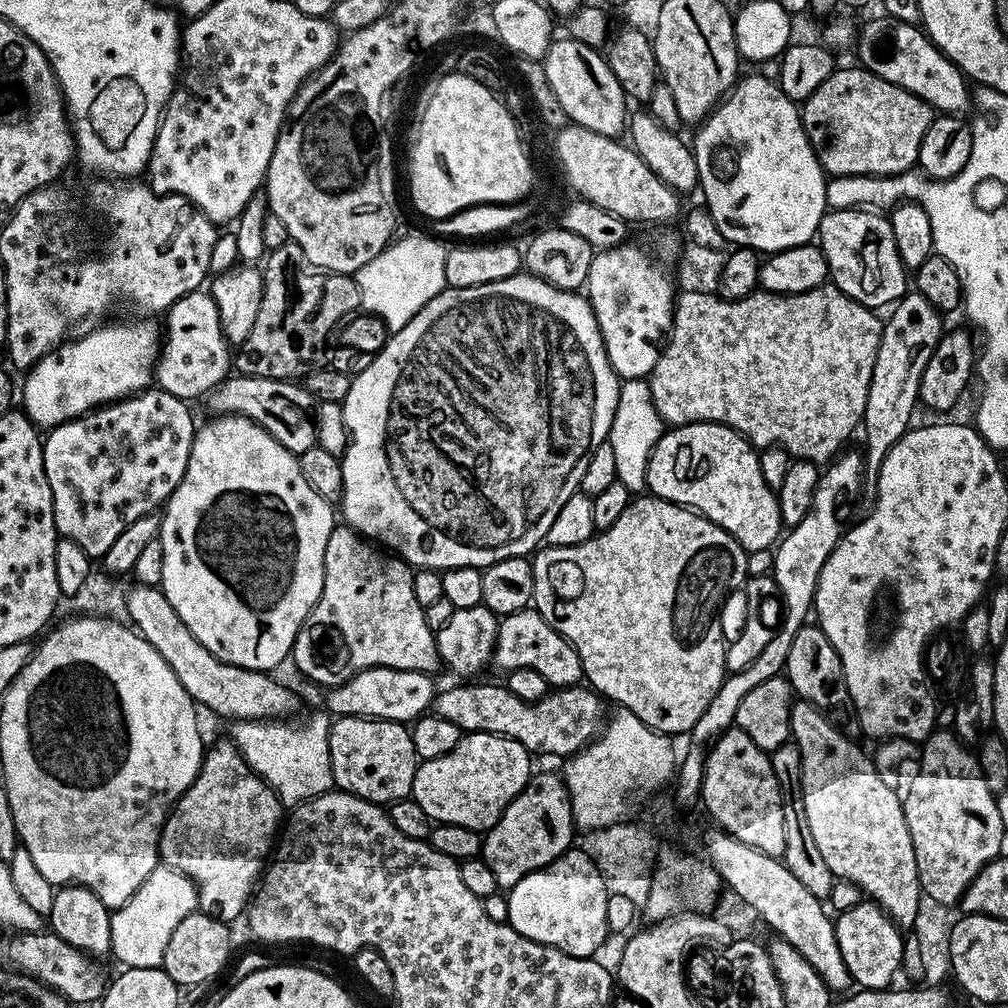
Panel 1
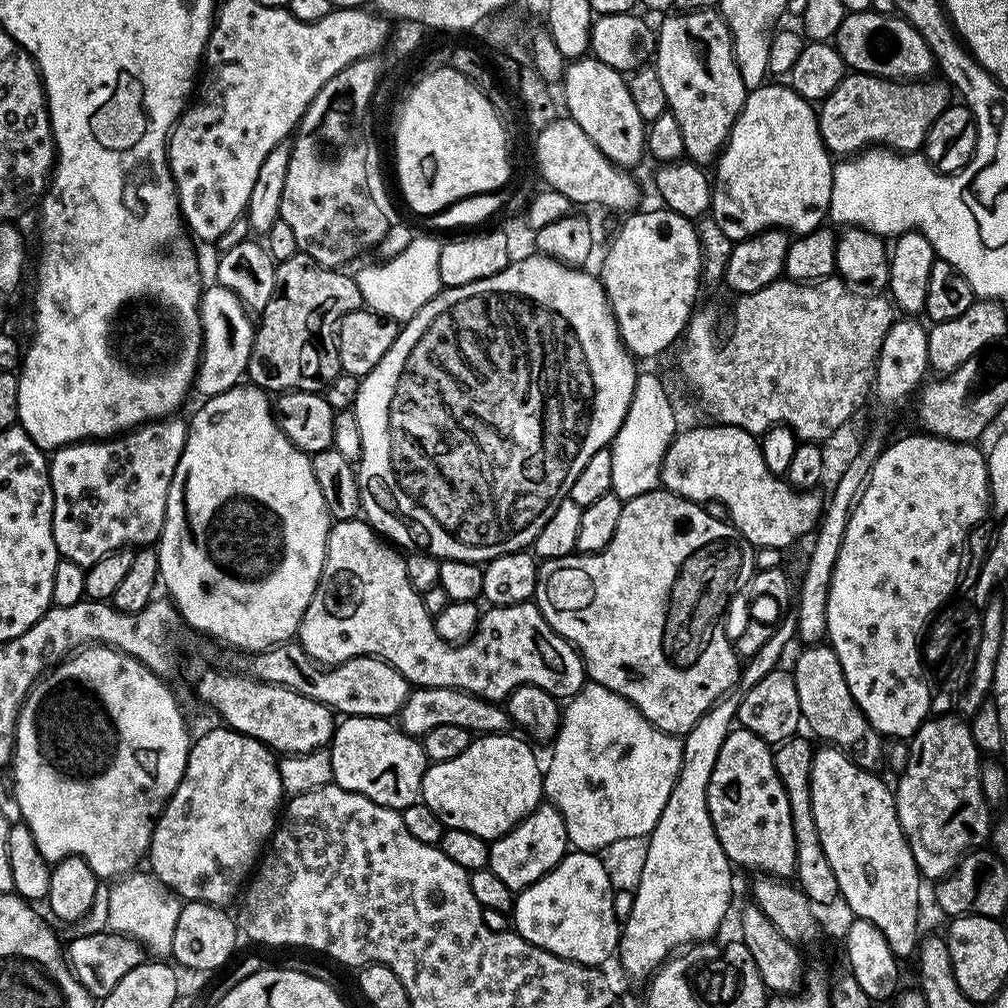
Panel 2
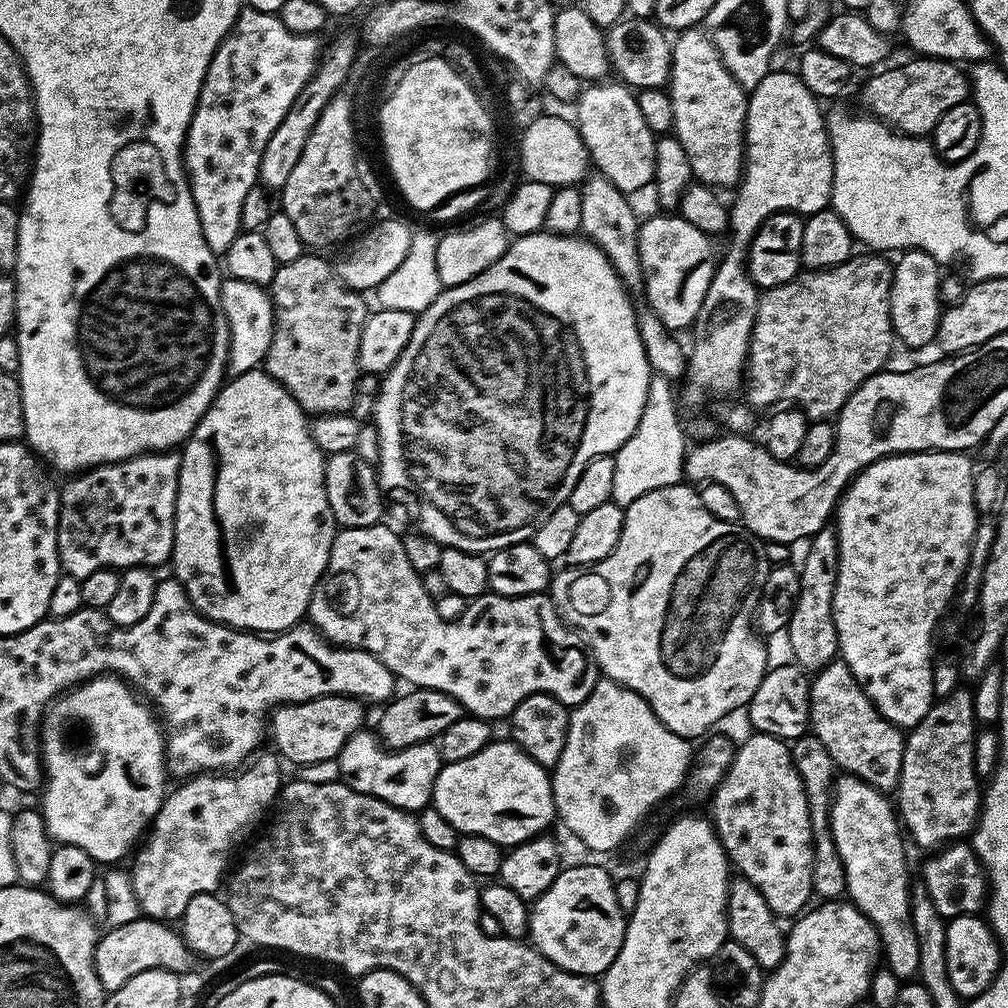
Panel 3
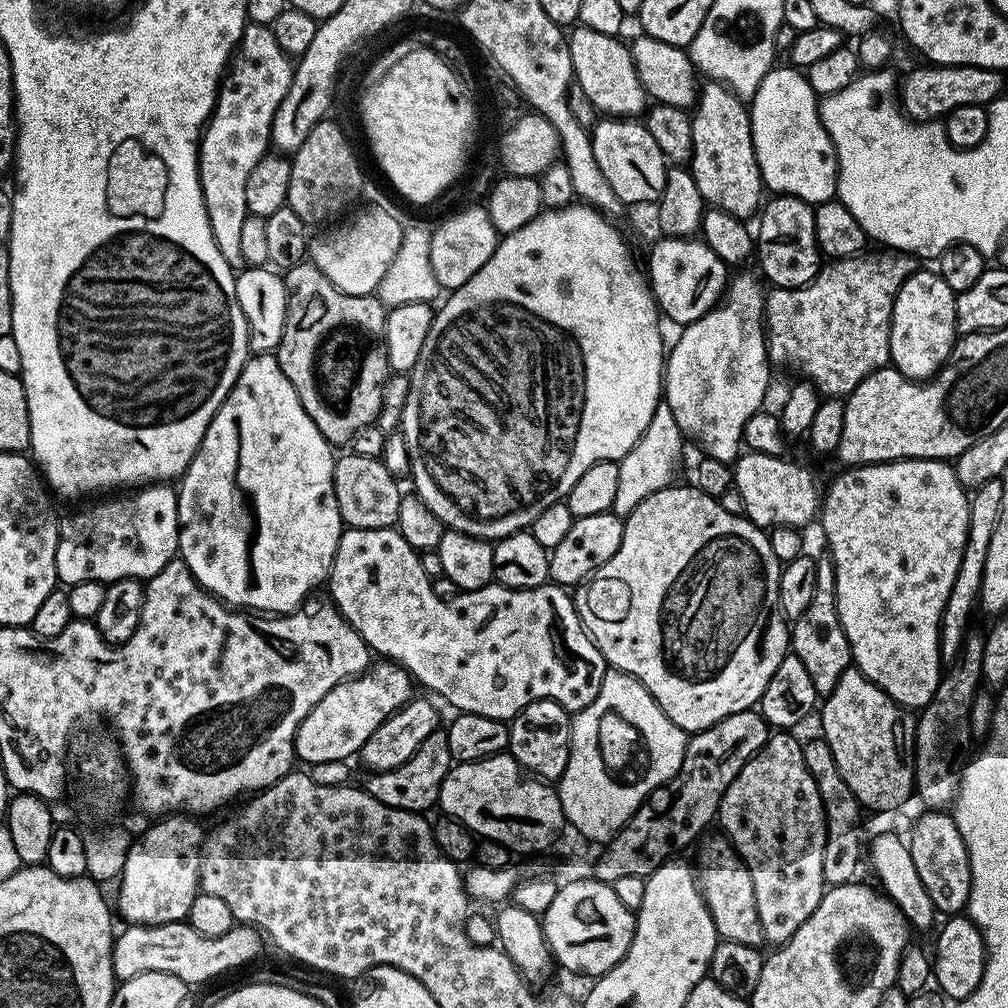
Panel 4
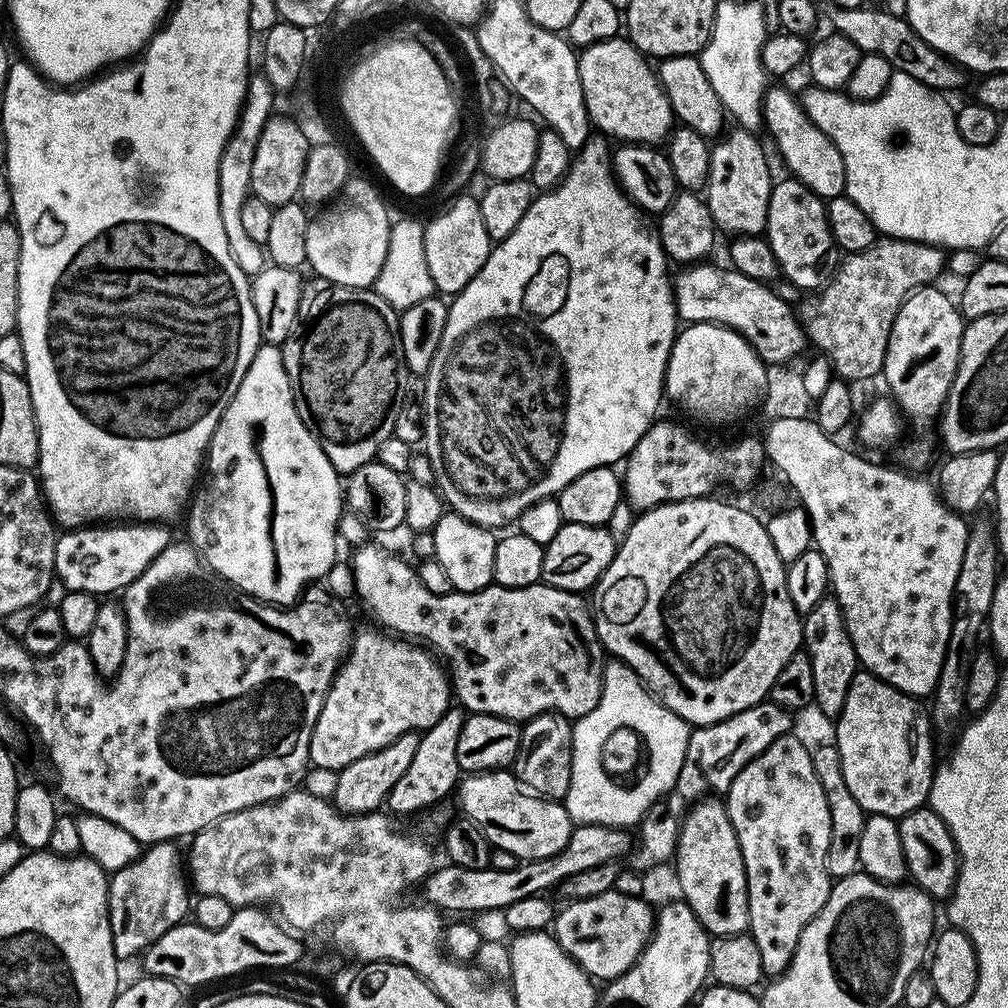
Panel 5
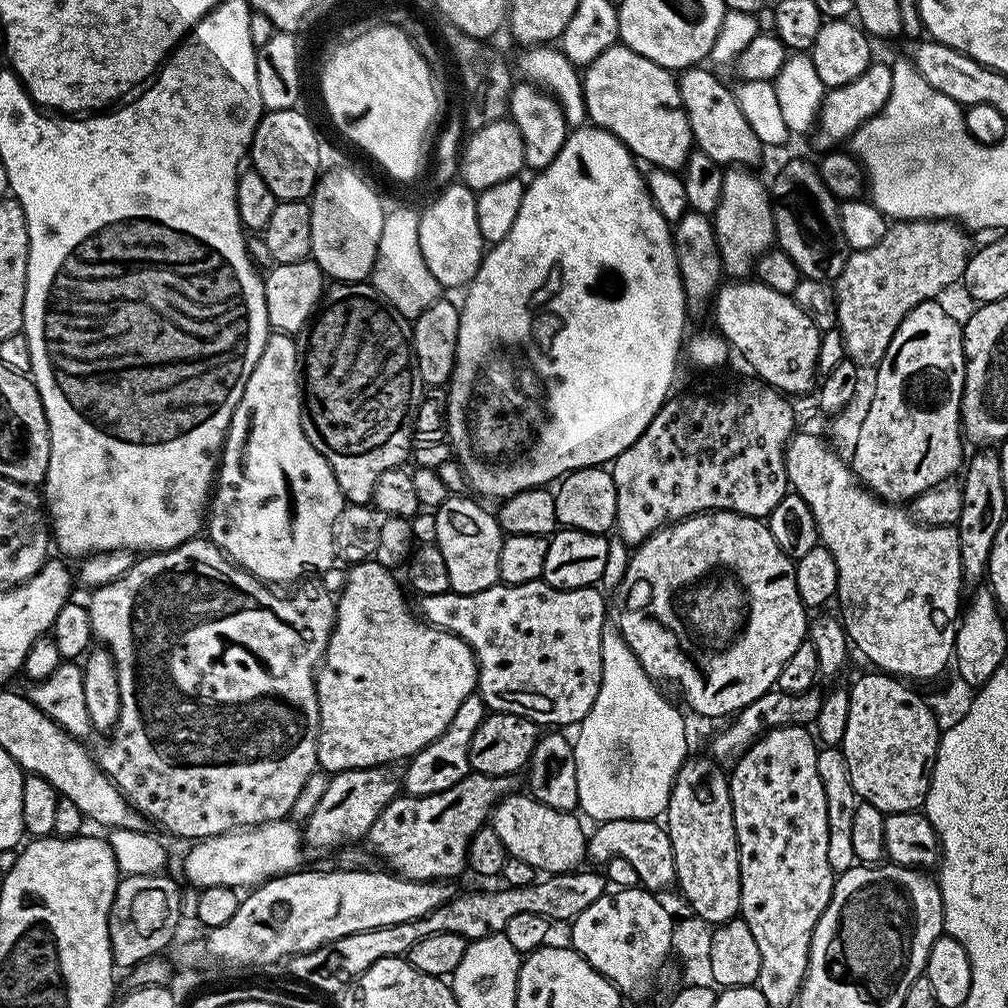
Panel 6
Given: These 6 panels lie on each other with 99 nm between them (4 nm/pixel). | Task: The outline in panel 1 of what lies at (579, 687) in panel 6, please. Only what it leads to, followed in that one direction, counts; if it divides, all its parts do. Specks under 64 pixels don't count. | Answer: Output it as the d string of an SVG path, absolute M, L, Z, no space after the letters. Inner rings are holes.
M347 526L333 527L330 542L326 542L322 594L298 630L290 653L291 663L296 663L302 675L309 676L316 684L325 684L328 690L346 683L351 676L367 668L435 673L435 668L441 667L436 637L434 629L426 626L425 608L418 598L414 598L412 574L413 569L399 556L373 546L354 529ZM529 606L511 612L509 616L499 621L496 629L496 648L492 651L492 664L500 667L504 674L514 670L534 670L546 678L546 682L553 689L570 688L581 683L584 671L582 662L572 645L564 637L558 635L537 612L535 607Z

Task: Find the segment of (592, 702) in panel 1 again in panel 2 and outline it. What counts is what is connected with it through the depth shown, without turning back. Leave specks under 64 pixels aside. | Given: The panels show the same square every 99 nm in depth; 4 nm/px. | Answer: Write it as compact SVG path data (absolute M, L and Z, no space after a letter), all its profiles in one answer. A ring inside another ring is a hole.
M416 688L409 691L408 701L400 707L398 724L409 736L422 738L434 726L462 726L473 734L500 734L509 727L510 719L495 700L483 700L457 688Z

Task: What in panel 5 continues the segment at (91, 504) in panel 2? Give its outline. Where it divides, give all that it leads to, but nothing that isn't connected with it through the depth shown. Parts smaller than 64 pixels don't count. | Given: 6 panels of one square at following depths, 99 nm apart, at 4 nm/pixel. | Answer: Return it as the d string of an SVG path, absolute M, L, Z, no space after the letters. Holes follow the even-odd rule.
M100 522L95 526L61 531L56 538L55 579L59 583L61 580L65 584L63 587L69 592L89 592L97 598L119 593L128 588L130 582L134 582L134 578L138 578L142 570L146 570L146 566L150 566L150 562L154 562L154 558L162 554L162 550L168 548L170 537L164 528L167 527L160 522Z

